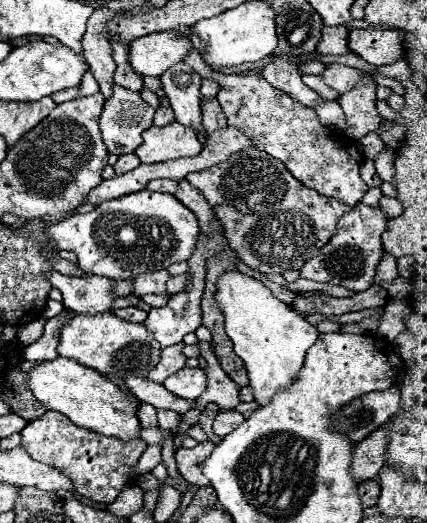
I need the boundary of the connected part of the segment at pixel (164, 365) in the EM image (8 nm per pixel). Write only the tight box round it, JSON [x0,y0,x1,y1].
[148,344,186,384]

